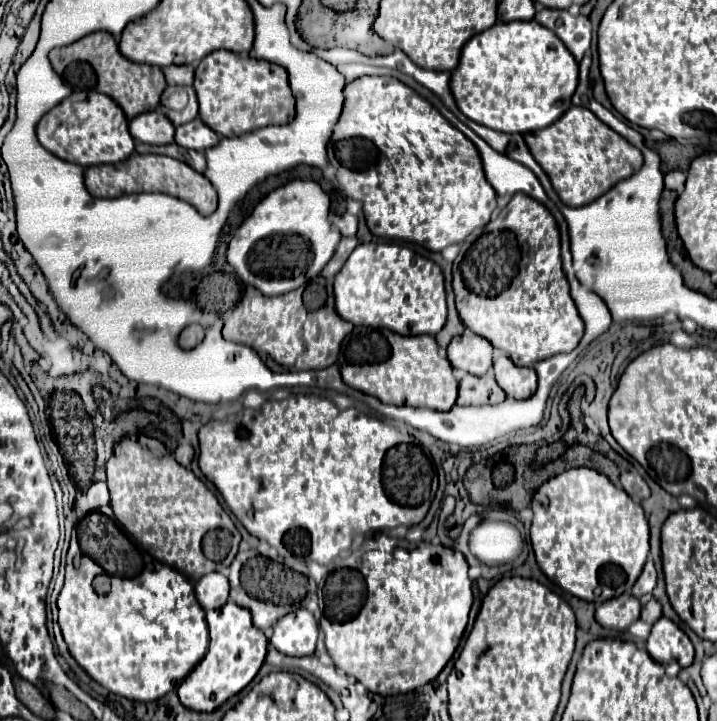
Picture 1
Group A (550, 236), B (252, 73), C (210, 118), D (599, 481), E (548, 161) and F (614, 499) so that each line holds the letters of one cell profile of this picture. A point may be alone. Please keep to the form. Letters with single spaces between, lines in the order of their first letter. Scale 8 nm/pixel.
A
B C
D F
E

